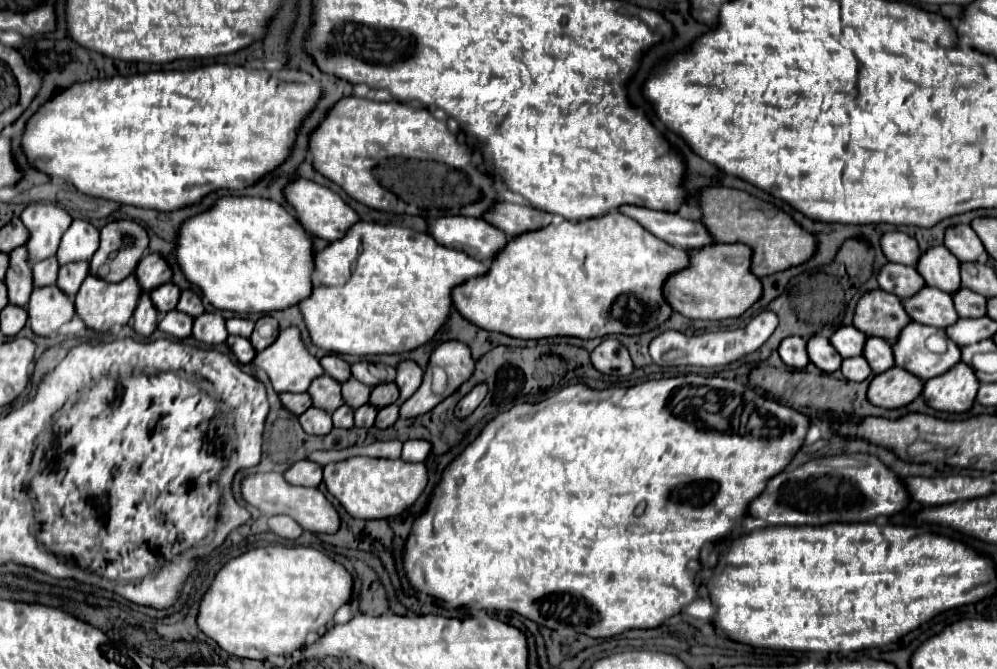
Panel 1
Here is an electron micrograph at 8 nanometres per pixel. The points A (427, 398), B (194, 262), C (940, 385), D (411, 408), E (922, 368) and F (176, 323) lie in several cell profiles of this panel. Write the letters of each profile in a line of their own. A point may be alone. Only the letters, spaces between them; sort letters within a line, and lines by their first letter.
A D
B
C
E
F

